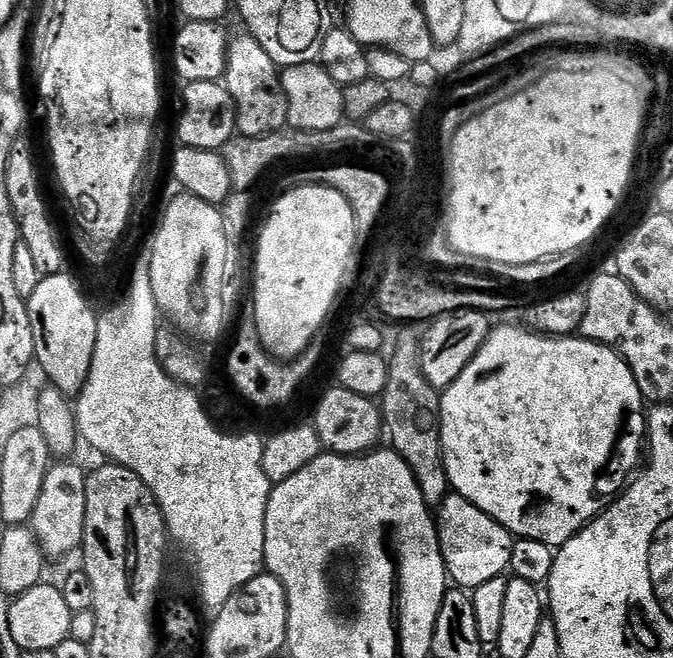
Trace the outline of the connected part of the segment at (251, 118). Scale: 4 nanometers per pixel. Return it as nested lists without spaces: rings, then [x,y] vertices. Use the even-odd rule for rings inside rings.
[[[247,32],[229,39],[224,85],[236,103],[236,127],[240,136],[262,137],[285,129],[288,121],[287,98],[279,88],[278,66]]]

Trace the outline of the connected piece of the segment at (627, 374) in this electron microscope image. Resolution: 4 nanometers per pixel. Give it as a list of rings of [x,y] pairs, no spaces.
[[[504,324],[501,328],[493,327],[491,331],[489,331],[484,345],[476,351],[476,357],[474,357],[474,359],[472,359],[472,361],[466,366],[466,370],[462,370],[462,374],[458,374],[458,378],[452,385],[443,389],[440,398],[440,441],[444,447],[444,465],[448,471],[448,482],[451,491],[455,493],[455,495],[466,498],[470,502],[474,502],[474,506],[478,506],[478,510],[482,510],[486,514],[490,514],[490,518],[494,518],[498,521],[506,531],[512,533],[513,537],[522,540],[533,539],[534,542],[542,542],[555,550],[562,547],[569,538],[574,534],[578,534],[592,521],[592,519],[596,517],[598,514],[598,507],[596,508],[596,495],[600,499],[604,500],[603,502],[611,502],[615,500],[616,497],[621,495],[624,489],[628,487],[630,477],[633,473],[641,467],[642,456],[640,460],[640,451],[645,451],[646,448],[646,401],[643,394],[638,390],[638,382],[634,382],[634,376],[630,370],[630,366],[626,366],[624,359],[622,359],[621,356],[619,356],[619,354],[610,346],[599,344],[598,342],[590,342],[579,334],[571,336],[541,335],[539,332],[533,331],[527,326],[521,326],[520,324],[519,326],[516,324]]]

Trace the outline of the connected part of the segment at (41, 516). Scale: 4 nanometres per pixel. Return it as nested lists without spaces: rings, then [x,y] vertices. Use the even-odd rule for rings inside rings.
[[[56,462],[49,467],[46,482],[42,482],[42,494],[38,494],[38,506],[34,506],[34,514],[30,521],[32,533],[38,538],[40,549],[48,558],[68,556],[84,543],[88,478],[85,469],[68,463],[72,462]]]

